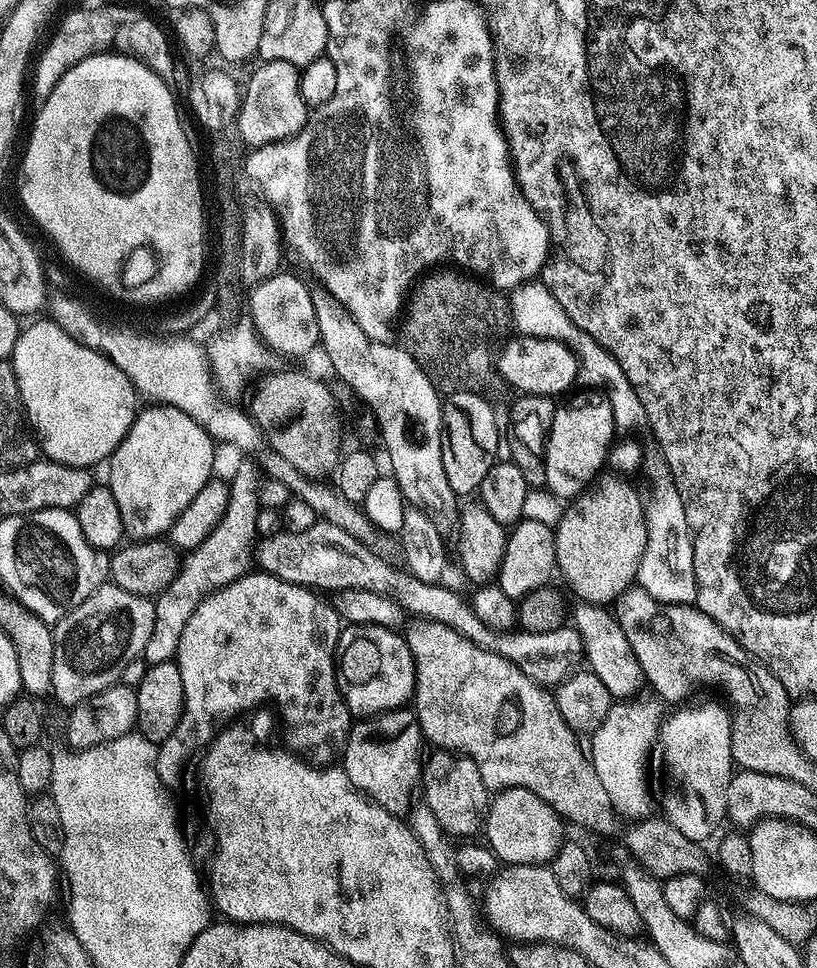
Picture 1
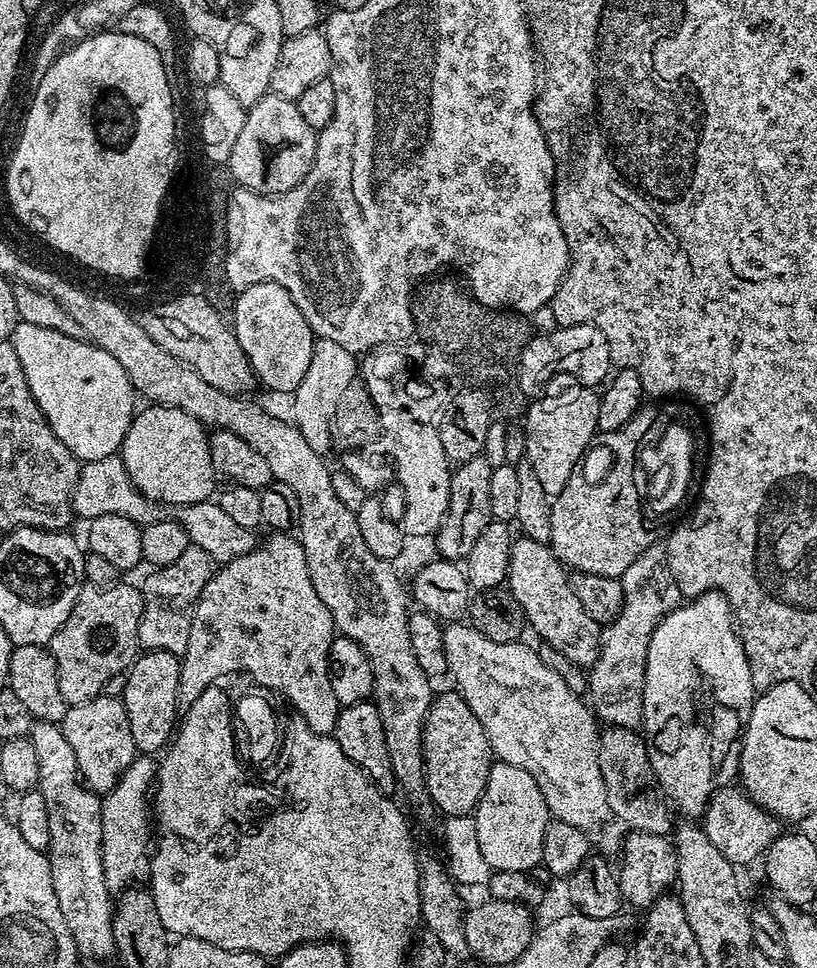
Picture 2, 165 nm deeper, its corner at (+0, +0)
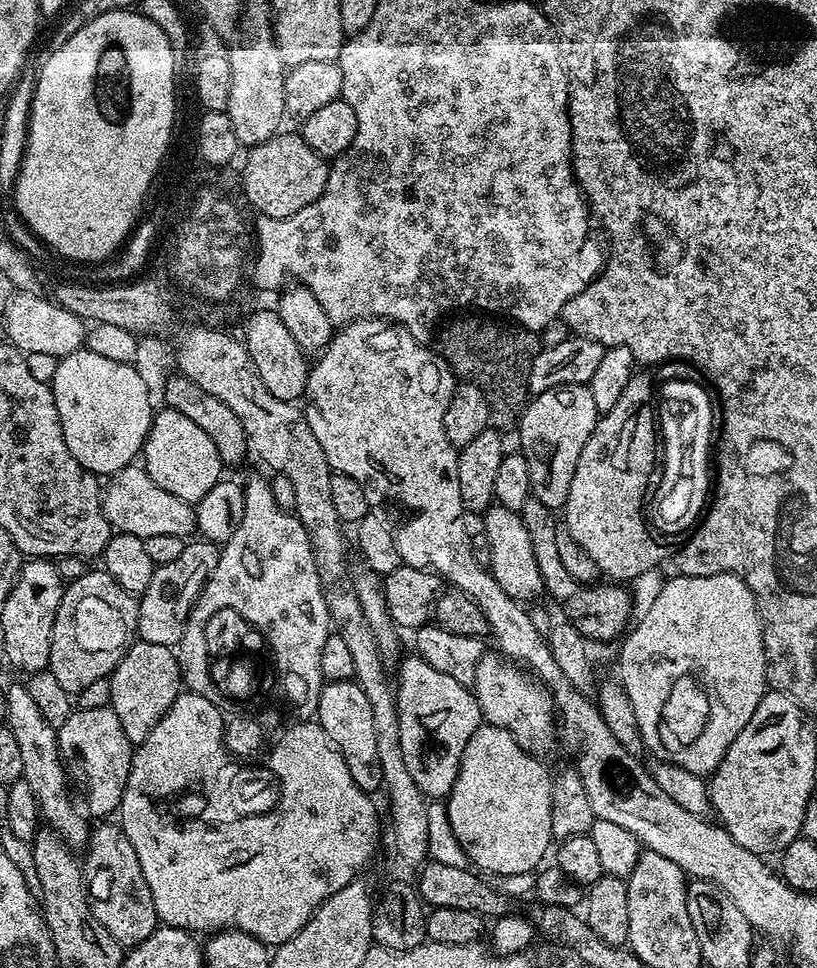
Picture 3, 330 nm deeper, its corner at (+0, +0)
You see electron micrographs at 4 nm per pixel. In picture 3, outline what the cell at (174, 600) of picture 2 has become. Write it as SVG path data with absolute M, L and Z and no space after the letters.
M196 538L185 543L182 554L178 554L174 562L155 565L150 586L146 586L146 590L138 596L137 637L146 642L154 642L154 646L175 649L182 638L192 607L196 605L196 600L208 581L208 575L214 566L218 566L219 557L220 548L217 545L210 540Z

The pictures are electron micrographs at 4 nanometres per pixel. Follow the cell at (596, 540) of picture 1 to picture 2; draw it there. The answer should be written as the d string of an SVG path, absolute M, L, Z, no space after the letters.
M632 448L632 452L624 452L624 456L616 460L616 468L612 468L612 476L608 476L604 484L588 480L583 470L577 470L554 497L550 524L550 547L565 569L617 578L630 570L630 566L634 566L636 559L648 549L648 532L640 528L640 504L636 504L636 448Z

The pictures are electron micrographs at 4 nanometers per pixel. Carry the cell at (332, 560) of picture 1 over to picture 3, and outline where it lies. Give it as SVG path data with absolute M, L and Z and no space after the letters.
M133 462L127 468L107 477L102 488L104 513L108 523L116 532L134 534L138 538L154 538L154 534L174 534L191 537L196 532L196 509L182 498L174 498L139 463Z

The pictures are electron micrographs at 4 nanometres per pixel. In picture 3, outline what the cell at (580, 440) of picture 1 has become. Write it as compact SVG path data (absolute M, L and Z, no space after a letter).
M582 384L551 388L549 392L533 395L529 399L520 416L518 448L526 458L526 466L530 466L532 496L542 502L542 506L563 509L570 494L570 478L574 478L578 458L582 458L582 446L586 446L586 438L590 438L597 419L594 394Z

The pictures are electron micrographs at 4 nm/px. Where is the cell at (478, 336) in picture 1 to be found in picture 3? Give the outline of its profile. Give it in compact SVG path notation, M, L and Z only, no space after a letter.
M484 314L460 315L464 316L439 329L439 355L443 356L448 367L463 383L478 386L478 390L484 392L491 427L497 430L515 429L520 423L520 416L528 406L530 366L542 347L541 341L537 333L531 332L529 328L521 328L515 322L501 322Z

